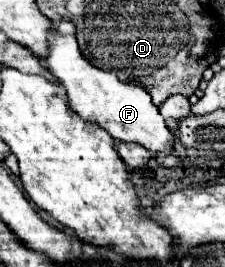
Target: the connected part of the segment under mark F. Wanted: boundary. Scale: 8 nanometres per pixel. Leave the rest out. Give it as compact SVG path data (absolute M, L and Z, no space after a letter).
M58 28L48 30L48 54L46 68L50 74L66 88L68 106L84 120L96 122L112 138L122 142L138 142L150 152L166 150L172 134L160 116L158 108L152 104L148 92L142 86L120 82L118 76L94 68L80 52L78 42L72 34L60 34Z

